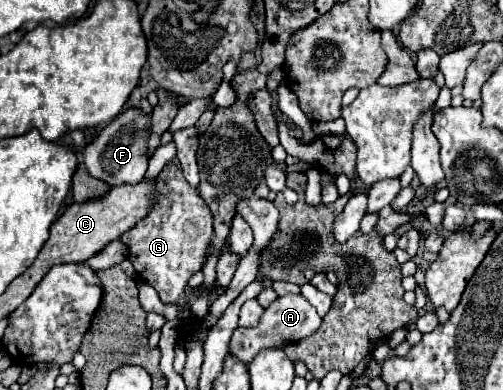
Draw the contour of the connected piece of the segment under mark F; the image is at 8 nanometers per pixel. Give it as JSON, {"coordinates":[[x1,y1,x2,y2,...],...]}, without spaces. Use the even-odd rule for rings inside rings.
{"coordinates":[[140,107,124,109,90,145,82,149,82,161,86,163,86,169,90,169,94,177,106,181,110,187,122,183,140,183,148,169,150,125,152,113,144,113]]}

